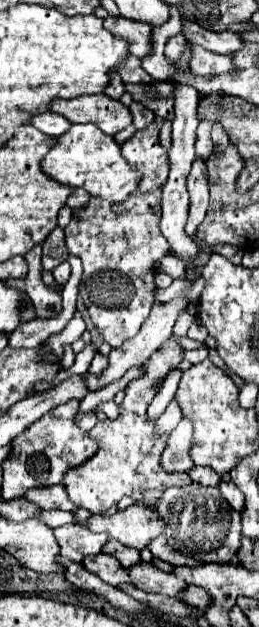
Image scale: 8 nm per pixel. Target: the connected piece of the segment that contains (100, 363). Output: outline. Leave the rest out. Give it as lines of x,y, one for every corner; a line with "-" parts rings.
97,353
97,355
93,357
93,361
91,361
89,373
91,373
91,375
95,375
95,377
101,377
101,375
103,375
103,371
105,371
105,367
107,367
107,363
109,363
107,355
101,355
101,353

